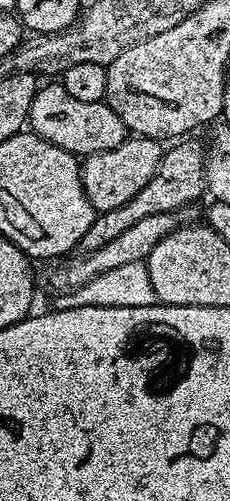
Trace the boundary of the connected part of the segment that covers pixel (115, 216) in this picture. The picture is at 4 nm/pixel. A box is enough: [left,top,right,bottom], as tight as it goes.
[80,140,206,254]

